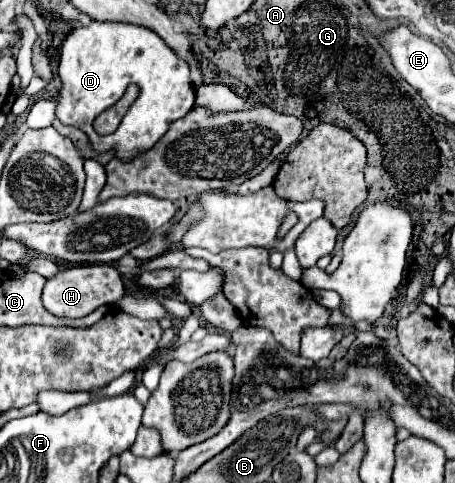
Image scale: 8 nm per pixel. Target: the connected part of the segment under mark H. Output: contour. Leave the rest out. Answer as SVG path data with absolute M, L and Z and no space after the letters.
M73 265L67 269L61 269L53 279L47 279L43 289L43 305L57 317L85 317L91 311L95 311L101 305L113 305L125 295L125 287L121 285L121 275L113 265Z

